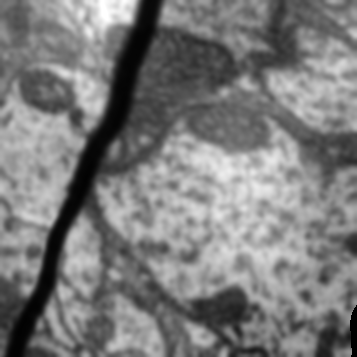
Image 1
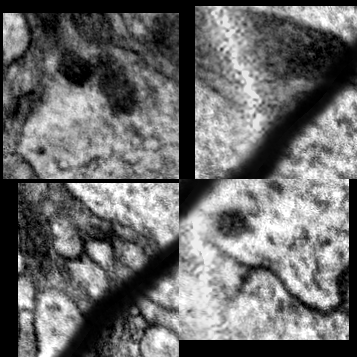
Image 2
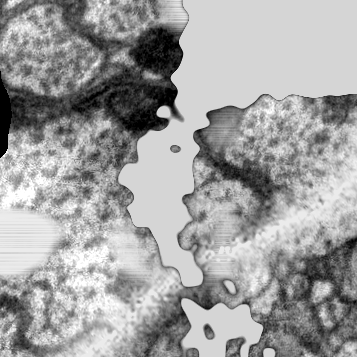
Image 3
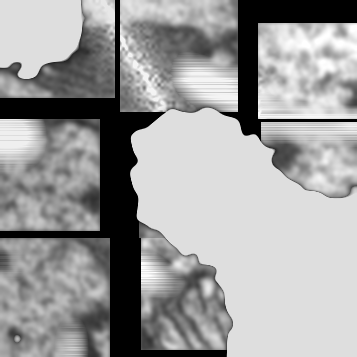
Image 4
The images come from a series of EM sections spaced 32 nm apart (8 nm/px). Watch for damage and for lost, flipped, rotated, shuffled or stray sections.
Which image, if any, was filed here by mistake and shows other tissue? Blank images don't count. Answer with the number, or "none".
none

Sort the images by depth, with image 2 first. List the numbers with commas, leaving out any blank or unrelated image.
2, 3, 4, 1

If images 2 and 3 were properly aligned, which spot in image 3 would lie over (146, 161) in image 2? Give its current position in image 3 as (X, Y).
(302, 166)

